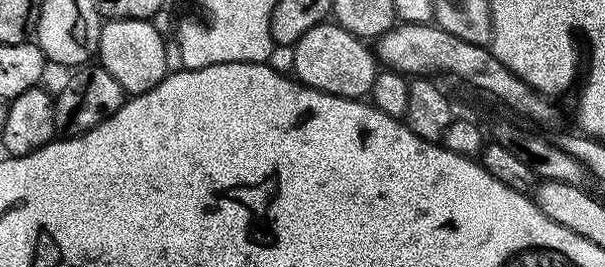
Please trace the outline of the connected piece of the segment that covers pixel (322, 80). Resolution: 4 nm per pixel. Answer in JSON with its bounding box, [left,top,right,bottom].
[291,21,379,99]

